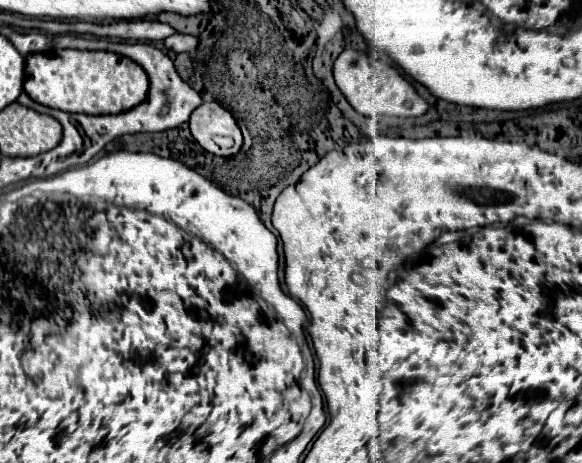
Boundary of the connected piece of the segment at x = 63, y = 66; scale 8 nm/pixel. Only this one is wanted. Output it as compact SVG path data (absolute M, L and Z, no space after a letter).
M51 50L25 58L25 92L39 104L77 114L121 114L147 100L147 72L133 60L113 52Z

